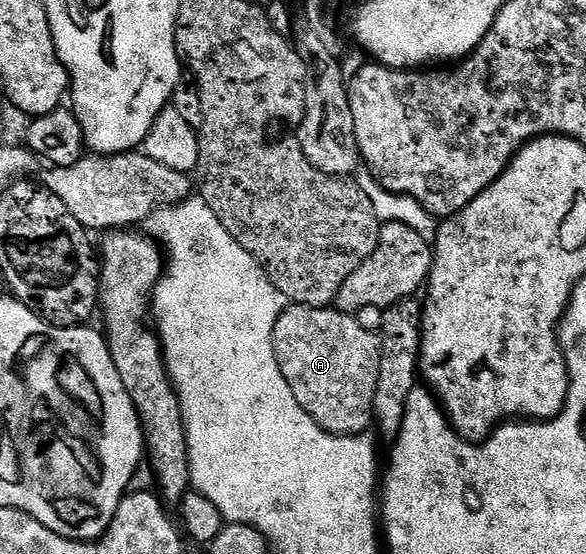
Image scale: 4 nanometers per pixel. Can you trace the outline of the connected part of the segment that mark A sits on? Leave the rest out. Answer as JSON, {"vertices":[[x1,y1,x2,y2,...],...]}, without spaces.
{"vertices":[[290,304,276,322,274,331,276,362,296,394,296,402,320,425,334,436,356,436,371,427,374,418,376,381,380,378,381,338,379,333,364,330,354,314,339,312,337,307,313,308,307,304]]}

